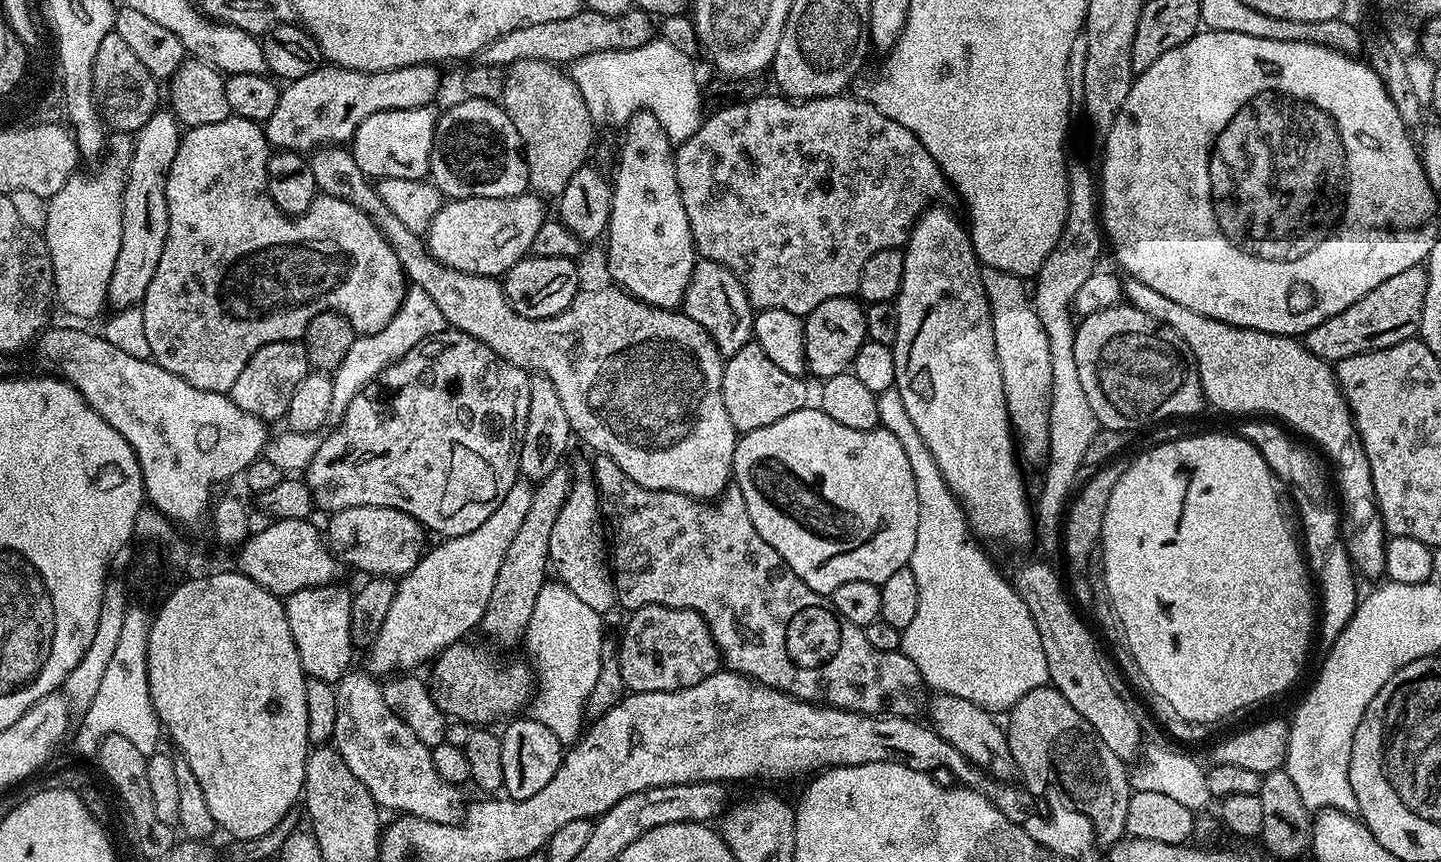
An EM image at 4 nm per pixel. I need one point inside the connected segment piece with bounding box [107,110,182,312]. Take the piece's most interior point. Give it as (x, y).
(144, 219)

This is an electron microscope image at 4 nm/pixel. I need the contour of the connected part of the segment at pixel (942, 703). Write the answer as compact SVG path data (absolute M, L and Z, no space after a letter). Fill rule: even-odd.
M937 692L933 700L926 704L927 719L933 732L938 733L954 750L962 753L970 763L981 768L987 775L1008 782L1017 775L1016 763L1010 754L1008 737L1005 729L995 720L993 713L986 708L979 708L974 702L966 702L966 698L958 698L954 694ZM932 719L932 720L931 720Z

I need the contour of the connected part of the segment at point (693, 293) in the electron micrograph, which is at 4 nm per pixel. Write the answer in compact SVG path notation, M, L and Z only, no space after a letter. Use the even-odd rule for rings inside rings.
M697 259L690 282L686 286L682 311L694 318L694 322L698 322L698 326L702 326L706 334L710 334L721 357L738 354L738 350L742 350L742 346L753 339L754 309L742 282L738 282L738 278L734 278L734 274L726 270L726 266L713 260Z

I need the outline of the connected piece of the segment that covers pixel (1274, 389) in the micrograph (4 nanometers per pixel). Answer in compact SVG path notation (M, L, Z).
M1131 278L1125 279L1123 285L1124 300L1127 303L1142 310L1142 314L1150 314L1150 318L1169 324L1184 339L1186 346L1192 351L1198 378L1202 382L1204 398L1209 405L1213 404L1220 412L1252 412L1248 414L1263 414L1265 417L1275 418L1289 429L1297 428L1302 435L1309 436L1332 459L1332 464L1336 467L1336 484L1340 487L1340 500L1344 503L1342 541L1351 564L1361 577L1362 575L1383 577L1386 566L1384 549L1386 533L1376 505L1374 478L1370 478L1370 462L1366 458L1366 450L1360 441L1348 402L1340 391L1340 384L1336 381L1333 365L1314 355L1299 339L1253 328L1239 328L1215 320L1204 312L1190 310L1190 306L1182 306L1182 302L1174 302L1174 298L1170 298L1168 293L1153 290L1144 282Z

